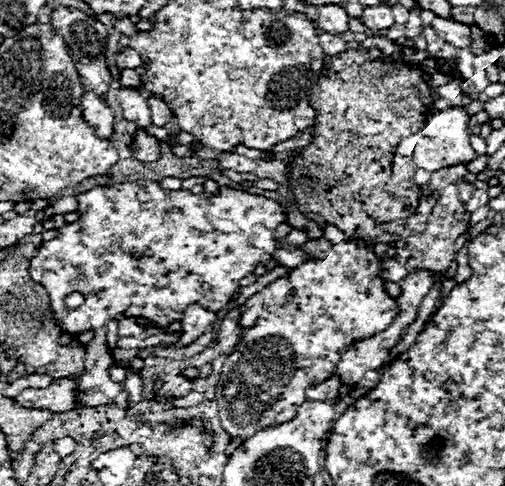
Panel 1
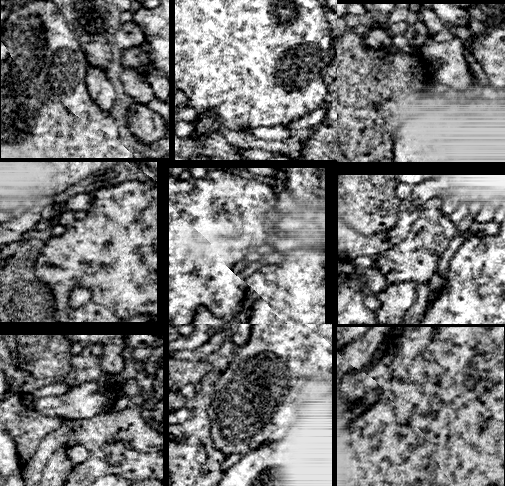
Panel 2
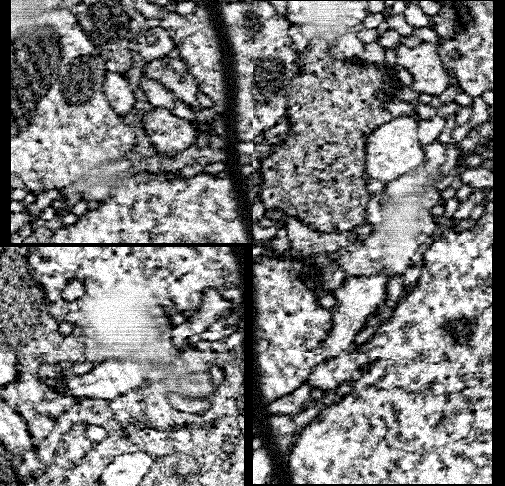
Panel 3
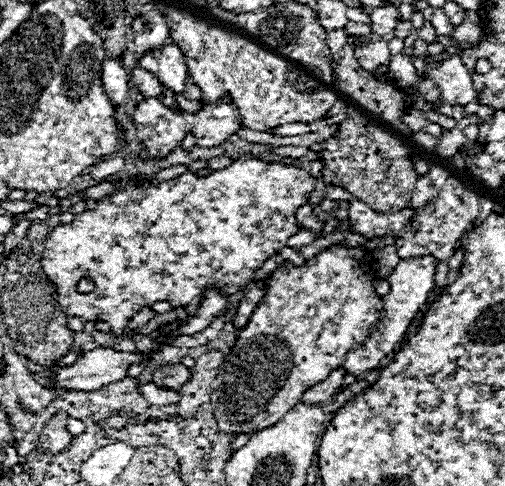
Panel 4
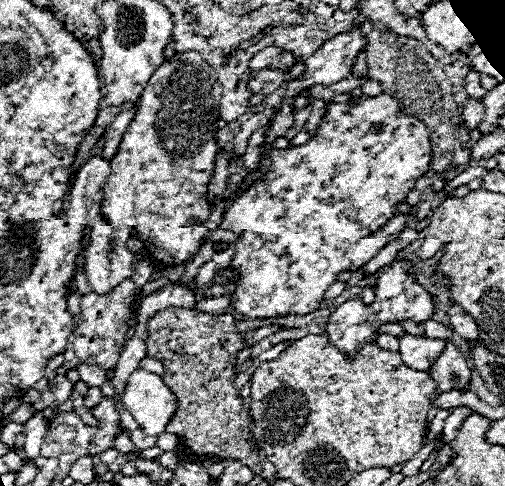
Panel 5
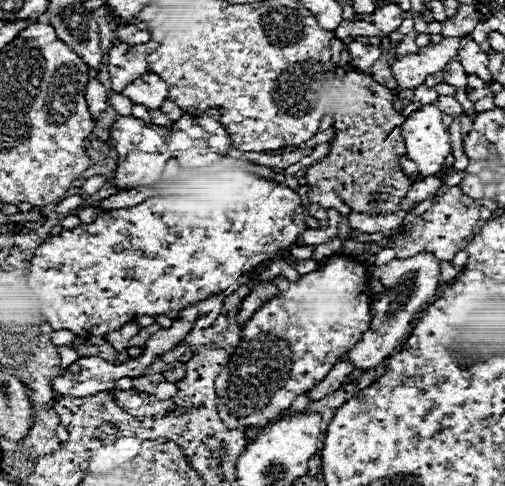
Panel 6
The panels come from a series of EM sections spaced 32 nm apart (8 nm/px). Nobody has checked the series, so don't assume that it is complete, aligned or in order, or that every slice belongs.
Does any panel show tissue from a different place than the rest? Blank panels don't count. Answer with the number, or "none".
none

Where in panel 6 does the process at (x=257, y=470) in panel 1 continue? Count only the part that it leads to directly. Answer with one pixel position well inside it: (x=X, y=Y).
(x=267, y=468)

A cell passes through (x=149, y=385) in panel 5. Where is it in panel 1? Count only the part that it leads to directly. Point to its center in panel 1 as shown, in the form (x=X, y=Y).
(x=441, y=141)

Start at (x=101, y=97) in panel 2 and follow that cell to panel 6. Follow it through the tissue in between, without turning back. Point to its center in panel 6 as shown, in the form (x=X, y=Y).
(x=96, y=94)

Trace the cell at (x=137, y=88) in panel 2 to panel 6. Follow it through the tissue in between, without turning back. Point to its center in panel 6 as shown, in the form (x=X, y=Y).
(x=122, y=106)

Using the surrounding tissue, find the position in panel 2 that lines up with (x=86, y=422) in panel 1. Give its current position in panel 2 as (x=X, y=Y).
(x=99, y=431)

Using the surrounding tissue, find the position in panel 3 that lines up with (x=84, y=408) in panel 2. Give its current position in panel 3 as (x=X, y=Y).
(x=103, y=390)

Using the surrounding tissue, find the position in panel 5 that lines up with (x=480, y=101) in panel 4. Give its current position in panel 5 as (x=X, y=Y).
(x=112, y=484)

